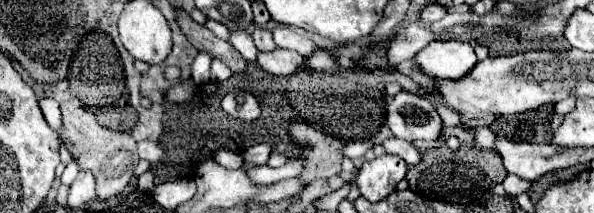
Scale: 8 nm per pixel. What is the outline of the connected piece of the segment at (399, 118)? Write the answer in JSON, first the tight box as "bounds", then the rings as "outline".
{"bounds":[386,91,442,141],"outline":[[[400,91],[386,107],[386,125],[398,139],[434,141],[440,137],[442,119],[426,99]]]}

